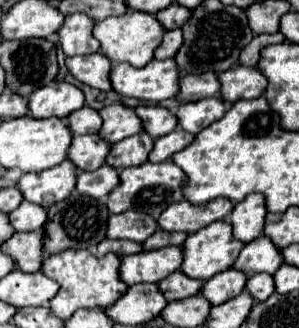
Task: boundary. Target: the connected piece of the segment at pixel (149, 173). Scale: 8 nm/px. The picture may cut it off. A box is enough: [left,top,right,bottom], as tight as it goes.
[105,160,185,218]

